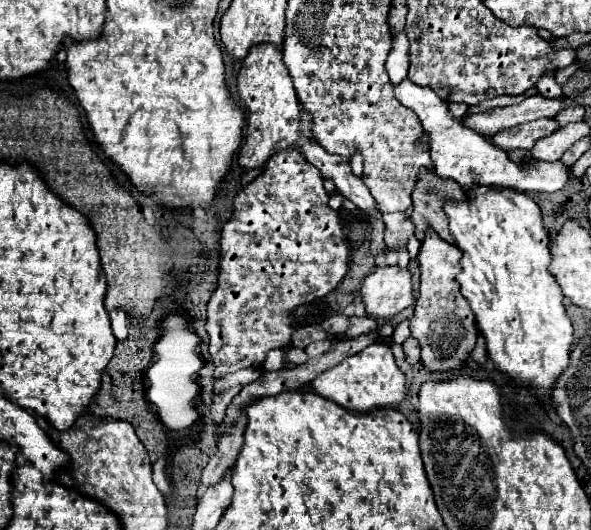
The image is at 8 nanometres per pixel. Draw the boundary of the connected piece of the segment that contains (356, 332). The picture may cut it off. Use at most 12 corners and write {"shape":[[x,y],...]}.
{"shape":[[351,316],[346,337],[367,334],[378,327],[369,317]]}

